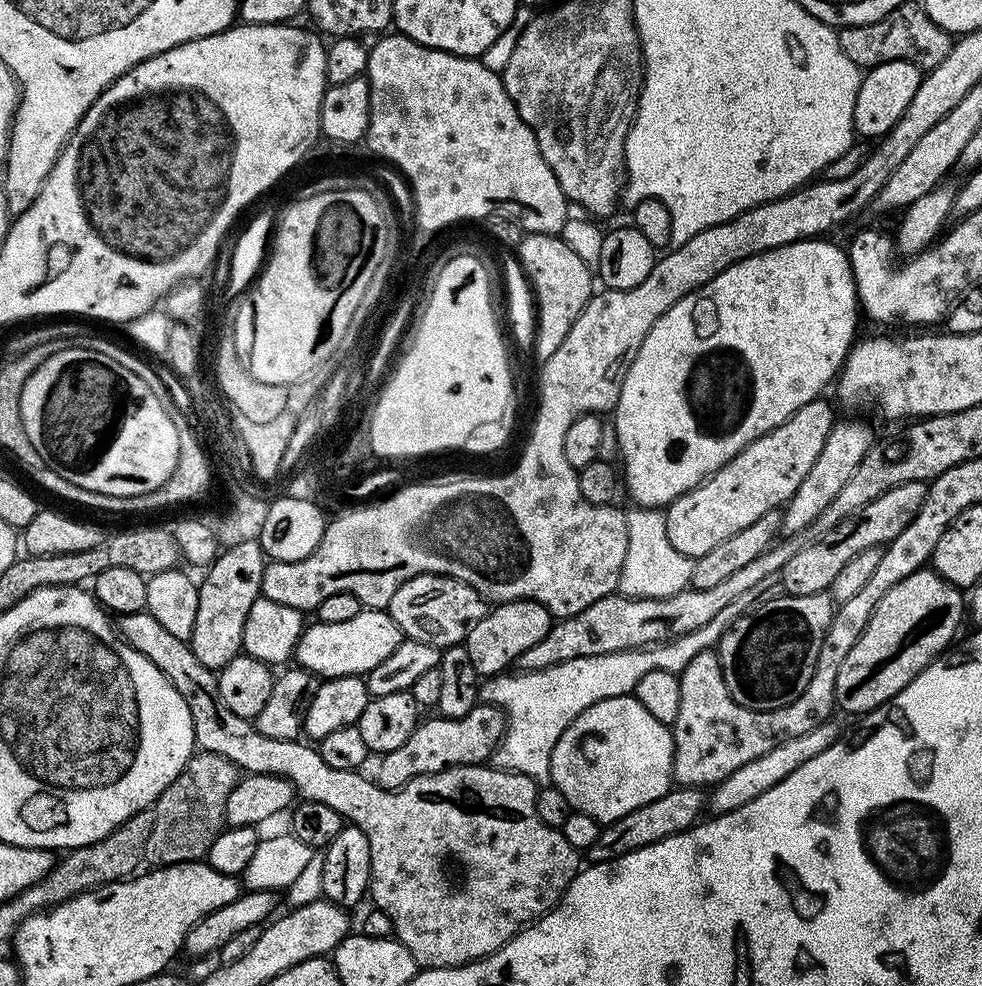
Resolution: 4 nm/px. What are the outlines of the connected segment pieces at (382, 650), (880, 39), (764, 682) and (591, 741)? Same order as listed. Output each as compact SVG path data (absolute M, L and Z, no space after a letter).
M361 610L357 616L350 618L350 622L330 622L321 624L312 622L305 627L303 634L294 653L294 660L299 667L307 672L316 673L320 678L331 678L333 676L364 676L378 662L385 660L399 646L402 639L400 627L394 622L394 618L389 616L384 610Z
M901 2L897 8L890 10L880 20L869 24L846 24L837 31L838 46L842 46L842 54L850 58L861 70L878 66L882 62L898 62L909 60L922 70L938 66L950 54L954 43L953 33L942 30L925 14L919 3Z
M819 592L805 596L779 594L725 627L718 641L718 655L726 686L738 702L755 712L790 706L810 686L818 654L832 621L834 601Z
M635 694L606 698L602 702L594 702L554 742L554 754L550 754L551 787L562 790L566 802L575 811L590 814L601 826L612 824L618 818L662 798L673 787L672 763L674 762L674 742L669 725L658 722L638 702Z

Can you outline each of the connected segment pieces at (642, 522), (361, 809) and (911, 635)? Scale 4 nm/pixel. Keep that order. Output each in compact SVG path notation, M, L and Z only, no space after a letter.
M640 508L635 511L627 513L626 562L622 562L619 591L625 596L637 598L641 596L662 598L684 591L692 583L693 557L678 554L678 550L670 546L663 511L650 508Z
M147 610L120 616L118 631L132 645L134 650L138 650L143 656L150 658L150 662L154 662L154 666L158 666L158 670L162 670L162 674L174 686L174 690L178 690L178 694L182 694L182 698L188 703L190 718L196 735L196 746L199 751L213 752L222 758L226 758L244 774L285 776L291 782L297 797L331 806L334 810L340 812L349 825L360 828L362 834L366 834L366 838L370 842L370 870L372 871L370 900L371 896L373 900L371 903L386 914L390 914L395 939L399 940L402 946L406 946L406 950L410 950L410 954L414 954L417 965L421 969L461 968L463 964L472 964L475 960L482 959L483 956L489 956L491 952L497 952L503 944L510 942L523 928L527 928L529 924L534 923L541 916L545 916L564 897L564 891L570 886L570 882L577 872L580 871L582 867L581 853L574 846L570 846L570 842L566 842L566 838L562 835L560 829L546 826L546 822L542 822L542 818L538 818L538 802L536 801L538 784L529 776L523 776L520 772L509 772L495 766L485 766L484 764L460 764L456 768L447 768L438 774L426 774L414 778L406 786L399 788L397 792L391 792L380 787L375 779L368 777L367 780L363 776L365 774L363 771L334 770L334 766L322 762L322 754L311 743L308 743L309 745L303 744L303 739L266 738L266 734L257 732L256 725L252 720L234 714L234 710L230 710L230 706L226 706L226 702L222 698L217 673L211 668L202 666L202 662L198 662L198 658L194 658L191 643L182 638L174 638L174 634L170 634L170 630L166 630L166 626L162 626L162 622L158 622L158 618L151 616Z
M925 566L910 574L910 578L902 578L878 602L870 622L866 622L866 630L862 630L862 638L858 638L850 655L842 661L838 682L834 682L836 708L867 714L890 703L926 666L949 651L948 643L955 638L963 620L966 620L965 593L931 567Z

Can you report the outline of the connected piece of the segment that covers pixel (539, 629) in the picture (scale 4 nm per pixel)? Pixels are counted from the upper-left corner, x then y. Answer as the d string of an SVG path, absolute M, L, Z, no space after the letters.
M506 600L497 603L470 630L466 646L470 650L470 658L474 658L474 670L478 670L481 678L491 678L509 671L511 664L515 665L530 646L542 642L546 634L552 629L554 618L542 606L533 600Z

